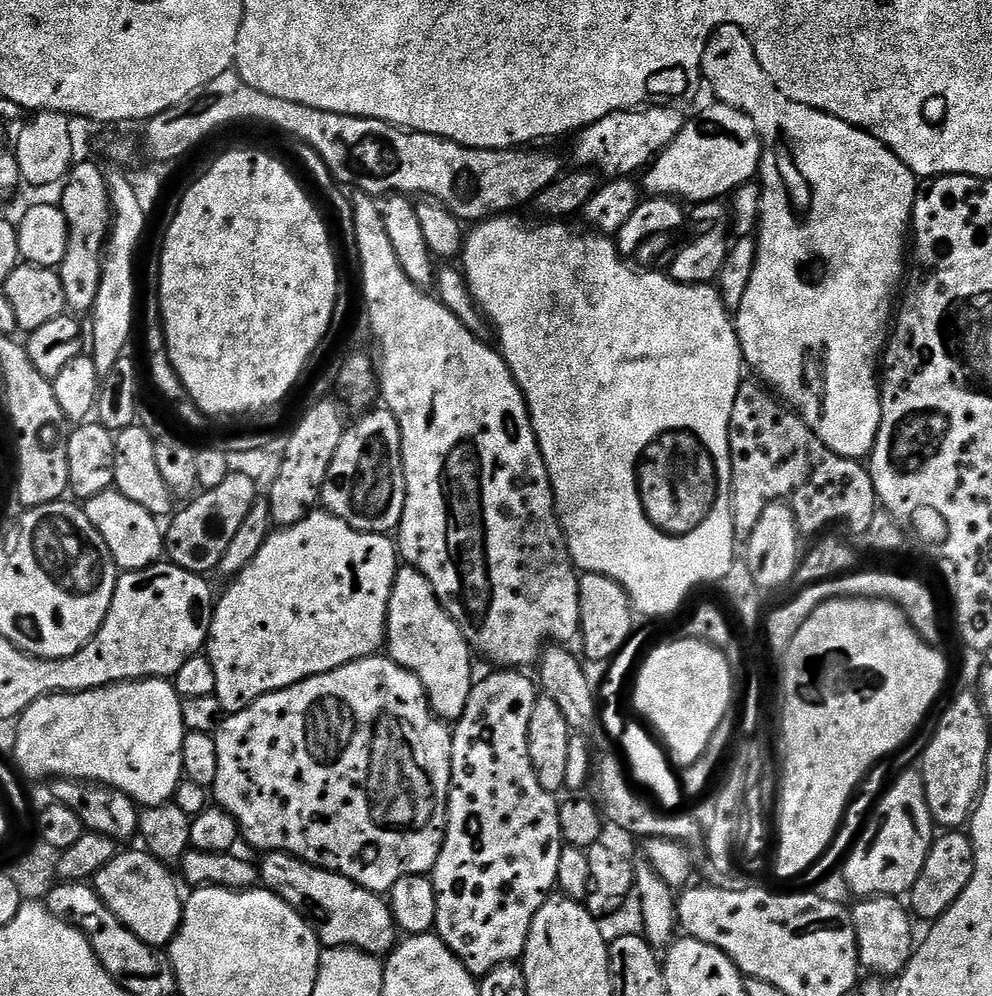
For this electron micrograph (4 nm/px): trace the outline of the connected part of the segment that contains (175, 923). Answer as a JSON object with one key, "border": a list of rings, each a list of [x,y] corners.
{"border":[[[146,850],[139,851],[121,851],[109,864],[102,866],[100,873],[94,877],[94,887],[122,926],[129,928],[139,940],[152,948],[164,950],[176,936],[184,913],[181,885],[178,880],[176,885],[167,865],[154,859]]]}

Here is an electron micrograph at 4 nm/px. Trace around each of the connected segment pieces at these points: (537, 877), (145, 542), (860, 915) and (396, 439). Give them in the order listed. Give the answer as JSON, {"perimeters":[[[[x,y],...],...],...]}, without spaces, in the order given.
{"perimeters":[[[[492,670],[489,676],[475,681],[470,690],[470,698],[466,702],[466,710],[462,710],[462,718],[455,721],[452,734],[452,777],[448,791],[448,825],[444,828],[442,850],[438,854],[438,862],[432,867],[430,879],[434,886],[434,894],[438,902],[435,935],[460,960],[471,976],[482,978],[490,974],[500,964],[511,964],[519,961],[524,954],[524,947],[530,934],[530,926],[534,922],[534,914],[542,910],[546,898],[553,895],[558,878],[558,858],[562,847],[560,835],[560,804],[551,792],[542,790],[538,778],[534,774],[534,766],[530,762],[528,749],[528,731],[530,730],[530,714],[534,711],[538,699],[538,684],[520,670]]],[[[115,487],[107,488],[102,494],[94,494],[94,498],[83,501],[82,507],[86,518],[90,518],[90,526],[102,534],[102,542],[106,542],[106,550],[110,550],[121,573],[146,570],[165,559],[165,529],[161,521],[150,514],[150,510],[138,506],[138,502],[126,498],[126,494],[117,492]]],[[[873,896],[871,898],[861,899],[856,905],[851,905],[852,925],[856,931],[856,941],[858,942],[858,950],[860,951],[861,969],[870,971],[877,977],[884,976],[899,977],[905,966],[912,960],[914,951],[914,940],[912,944],[912,920],[909,909],[900,905],[901,901],[894,896]]],[[[383,406],[361,415],[357,420],[360,421],[353,428],[352,425],[345,427],[342,442],[338,442],[338,450],[330,462],[326,482],[320,491],[319,503],[323,511],[342,518],[354,530],[388,534],[391,533],[391,528],[392,531],[399,529],[406,502],[406,478],[400,445],[400,427],[394,414]]]]}

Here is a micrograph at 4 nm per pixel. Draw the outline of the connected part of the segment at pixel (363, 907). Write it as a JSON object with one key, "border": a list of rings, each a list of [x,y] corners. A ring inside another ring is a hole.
{"border":[[[265,852],[258,860],[258,880],[311,924],[324,948],[357,948],[383,957],[398,940],[398,929],[383,895],[358,886],[337,872],[305,864],[289,852]]]}

